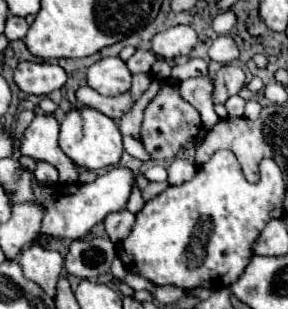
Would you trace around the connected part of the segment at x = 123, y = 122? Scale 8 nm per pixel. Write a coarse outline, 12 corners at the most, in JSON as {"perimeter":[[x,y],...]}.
{"perimeter":[[159,81],[135,101],[135,107],[117,119],[123,135],[139,139],[145,105],[159,91]]}

